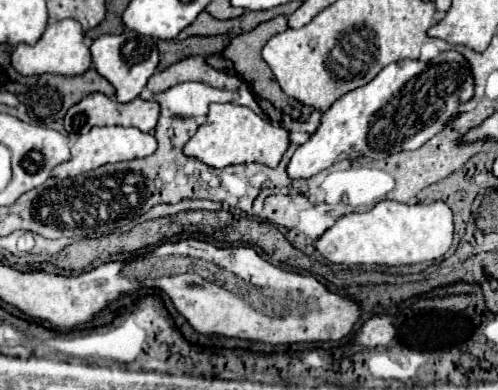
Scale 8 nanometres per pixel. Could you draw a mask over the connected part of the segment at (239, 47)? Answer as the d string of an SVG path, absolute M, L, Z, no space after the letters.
M276 16L276 18L268 20L268 22L262 22L262 24L256 26L254 30L236 36L236 38L230 42L230 46L228 46L222 54L224 54L228 60L234 62L236 72L252 86L252 90L254 90L260 98L270 100L278 110L282 110L282 112L286 112L286 114L290 114L290 116L294 116L294 114L298 116L298 112L300 112L302 106L300 106L298 102L290 100L290 98L280 90L280 86L278 86L278 82L276 82L272 70L268 68L268 64L264 62L264 58L262 58L262 54L260 54L260 52L262 52L262 46L264 46L272 36L276 36L276 34L280 34L280 32L284 32L284 30L288 30L288 18L286 18L286 16Z

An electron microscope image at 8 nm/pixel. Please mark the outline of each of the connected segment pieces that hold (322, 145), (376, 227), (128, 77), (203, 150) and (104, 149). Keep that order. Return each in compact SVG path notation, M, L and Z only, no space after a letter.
M454 50L442 52L432 62L402 60L388 64L372 82L344 94L322 114L318 130L296 148L286 172L292 180L304 180L340 160L358 156L382 160L402 150L416 150L458 114L460 104L468 102L472 92L474 82L468 64Z
M384 200L370 212L346 214L316 240L316 250L332 264L378 264L378 266L414 266L442 258L452 246L454 222L452 210L444 202L400 204Z
M124 30L120 36L104 34L96 38L90 46L92 58L94 58L94 68L116 88L116 100L118 102L130 102L140 96L144 90L148 78L156 72L158 66L158 50L156 50L156 40L150 36L136 34L132 30Z
M210 104L206 122L186 142L184 154L198 158L200 162L212 168L226 168L230 164L244 164L244 162L260 162L264 166L274 168L278 166L286 148L288 148L288 132L262 120L250 108L238 104Z
M104 126L104 128L92 128L88 134L80 136L76 144L70 148L72 158L52 170L52 176L56 178L72 178L90 170L96 170L108 162L122 162L122 160L134 160L134 158L146 158L154 154L156 150L156 138L152 134L144 134L136 128L124 128L124 126Z

